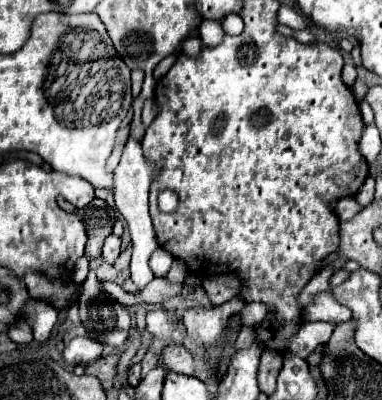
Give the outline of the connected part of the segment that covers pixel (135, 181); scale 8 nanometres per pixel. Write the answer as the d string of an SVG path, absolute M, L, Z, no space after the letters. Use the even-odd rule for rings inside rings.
M129 136L127 146L123 150L123 156L121 156L121 162L115 168L115 190L113 190L113 196L115 196L115 204L117 204L119 212L127 220L129 232L131 232L133 256L131 256L131 268L129 270L131 270L131 280L133 280L133 284L137 284L139 290L143 290L153 280L153 272L151 272L151 268L149 268L147 262L149 262L149 256L153 254L153 250L159 248L159 242L157 242L155 232L153 232L151 216L149 216L149 204L147 204L149 186L155 180L155 176L157 176L157 166L143 156L141 144L135 142Z

